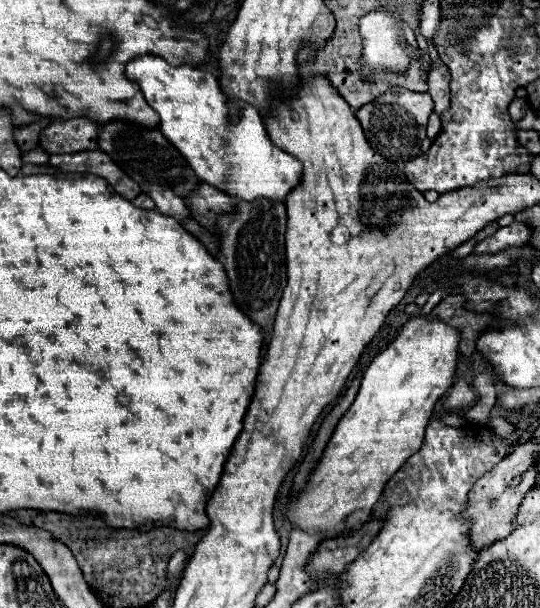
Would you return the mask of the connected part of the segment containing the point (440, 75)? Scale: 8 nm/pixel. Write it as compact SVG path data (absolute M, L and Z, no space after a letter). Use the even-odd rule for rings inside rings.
M432 43L430 45L430 57L432 57L432 71L430 71L430 81L428 81L428 93L434 99L434 111L436 115L442 117L444 111L450 107L450 73L448 67L440 61L440 55Z

